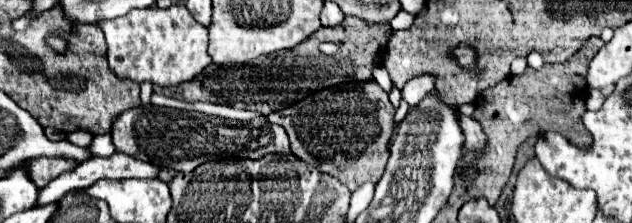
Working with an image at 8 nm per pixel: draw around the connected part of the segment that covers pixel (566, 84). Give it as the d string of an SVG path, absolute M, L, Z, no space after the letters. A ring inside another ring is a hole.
M592 36L568 62L544 64L540 70L526 68L522 76L508 76L506 80L492 86L490 90L484 92L484 96L478 98L476 104L478 106L484 104L484 108L476 108L472 118L480 122L486 134L486 150L482 162L478 162L478 176L474 178L474 186L478 186L478 194L482 194L482 198L486 198L492 206L498 202L500 192L506 186L512 174L518 146L526 138L552 130L560 132L578 148L590 146L592 142L590 132L582 124L582 114L586 112L586 90L588 90L584 74L588 70L588 62L602 48L602 44L604 42L600 38Z

